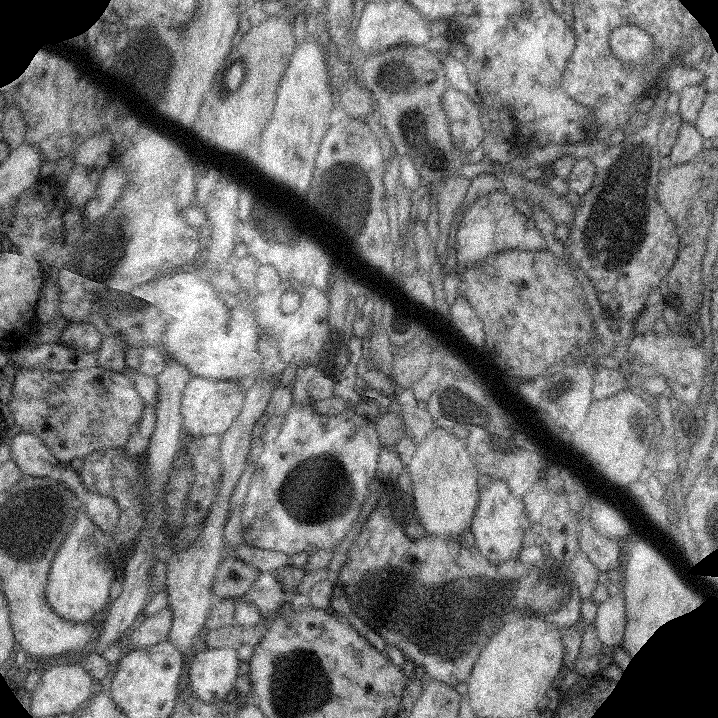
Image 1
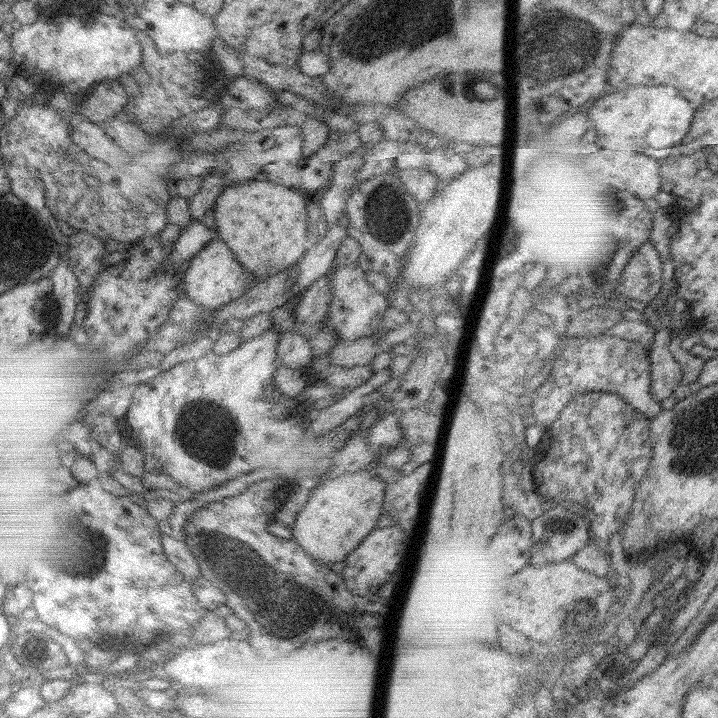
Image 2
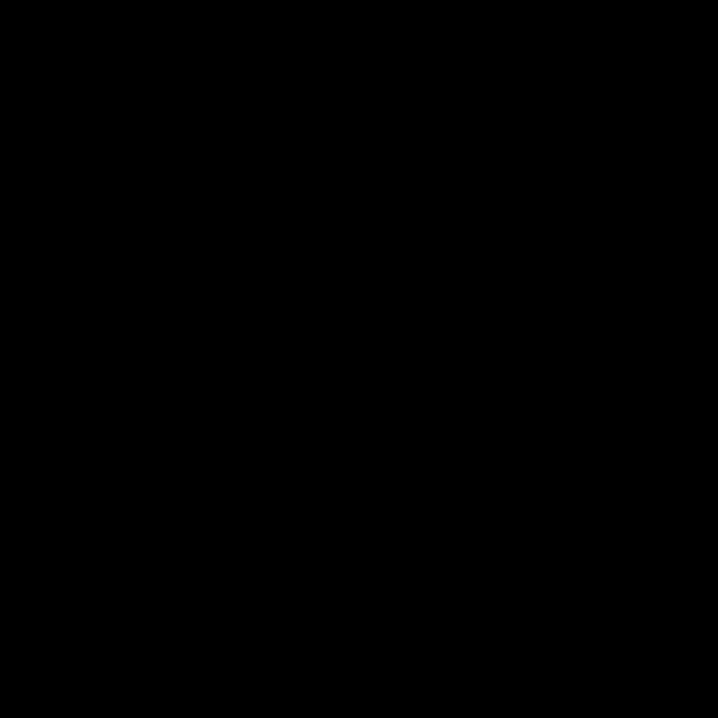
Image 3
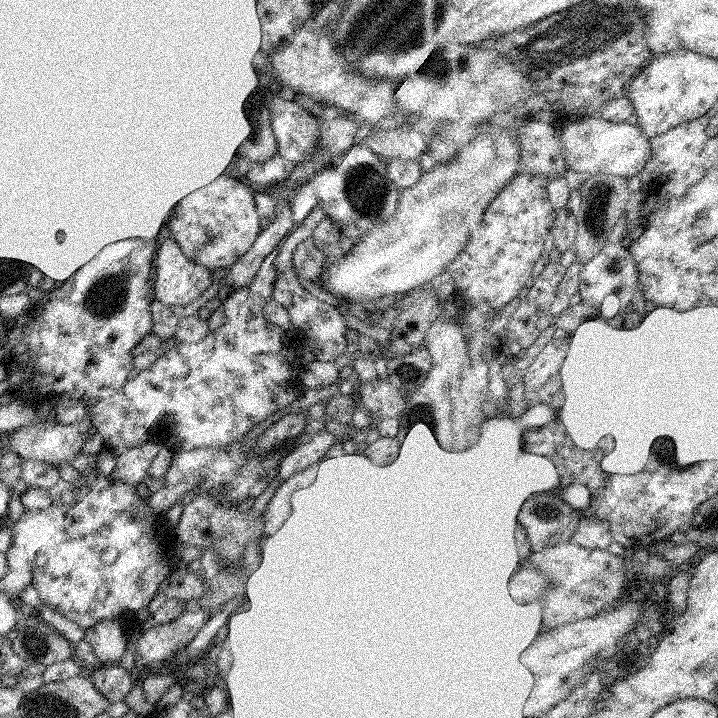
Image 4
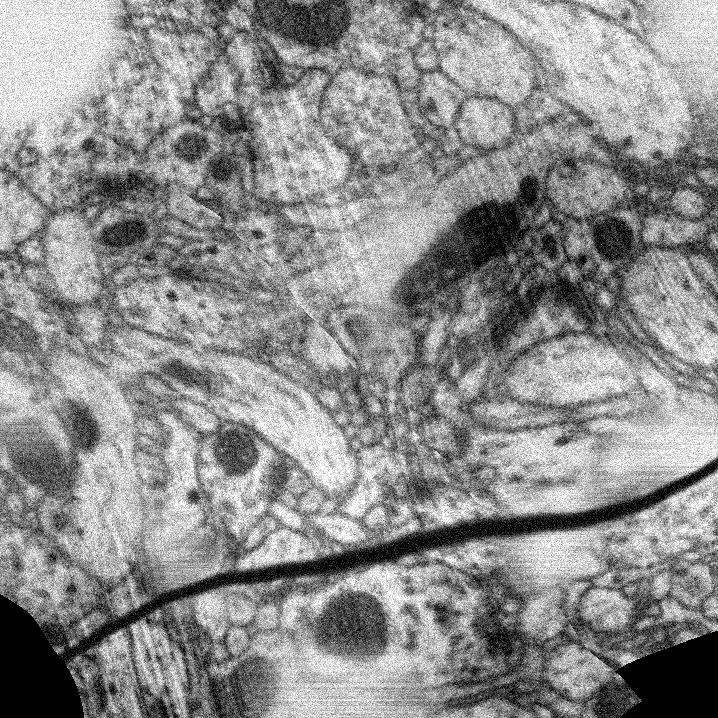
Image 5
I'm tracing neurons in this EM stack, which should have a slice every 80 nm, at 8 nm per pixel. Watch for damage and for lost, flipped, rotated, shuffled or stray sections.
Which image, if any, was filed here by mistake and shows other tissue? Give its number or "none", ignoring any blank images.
none

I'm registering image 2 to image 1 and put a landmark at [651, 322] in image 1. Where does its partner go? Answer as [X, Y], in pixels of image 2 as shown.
[664, 553]

